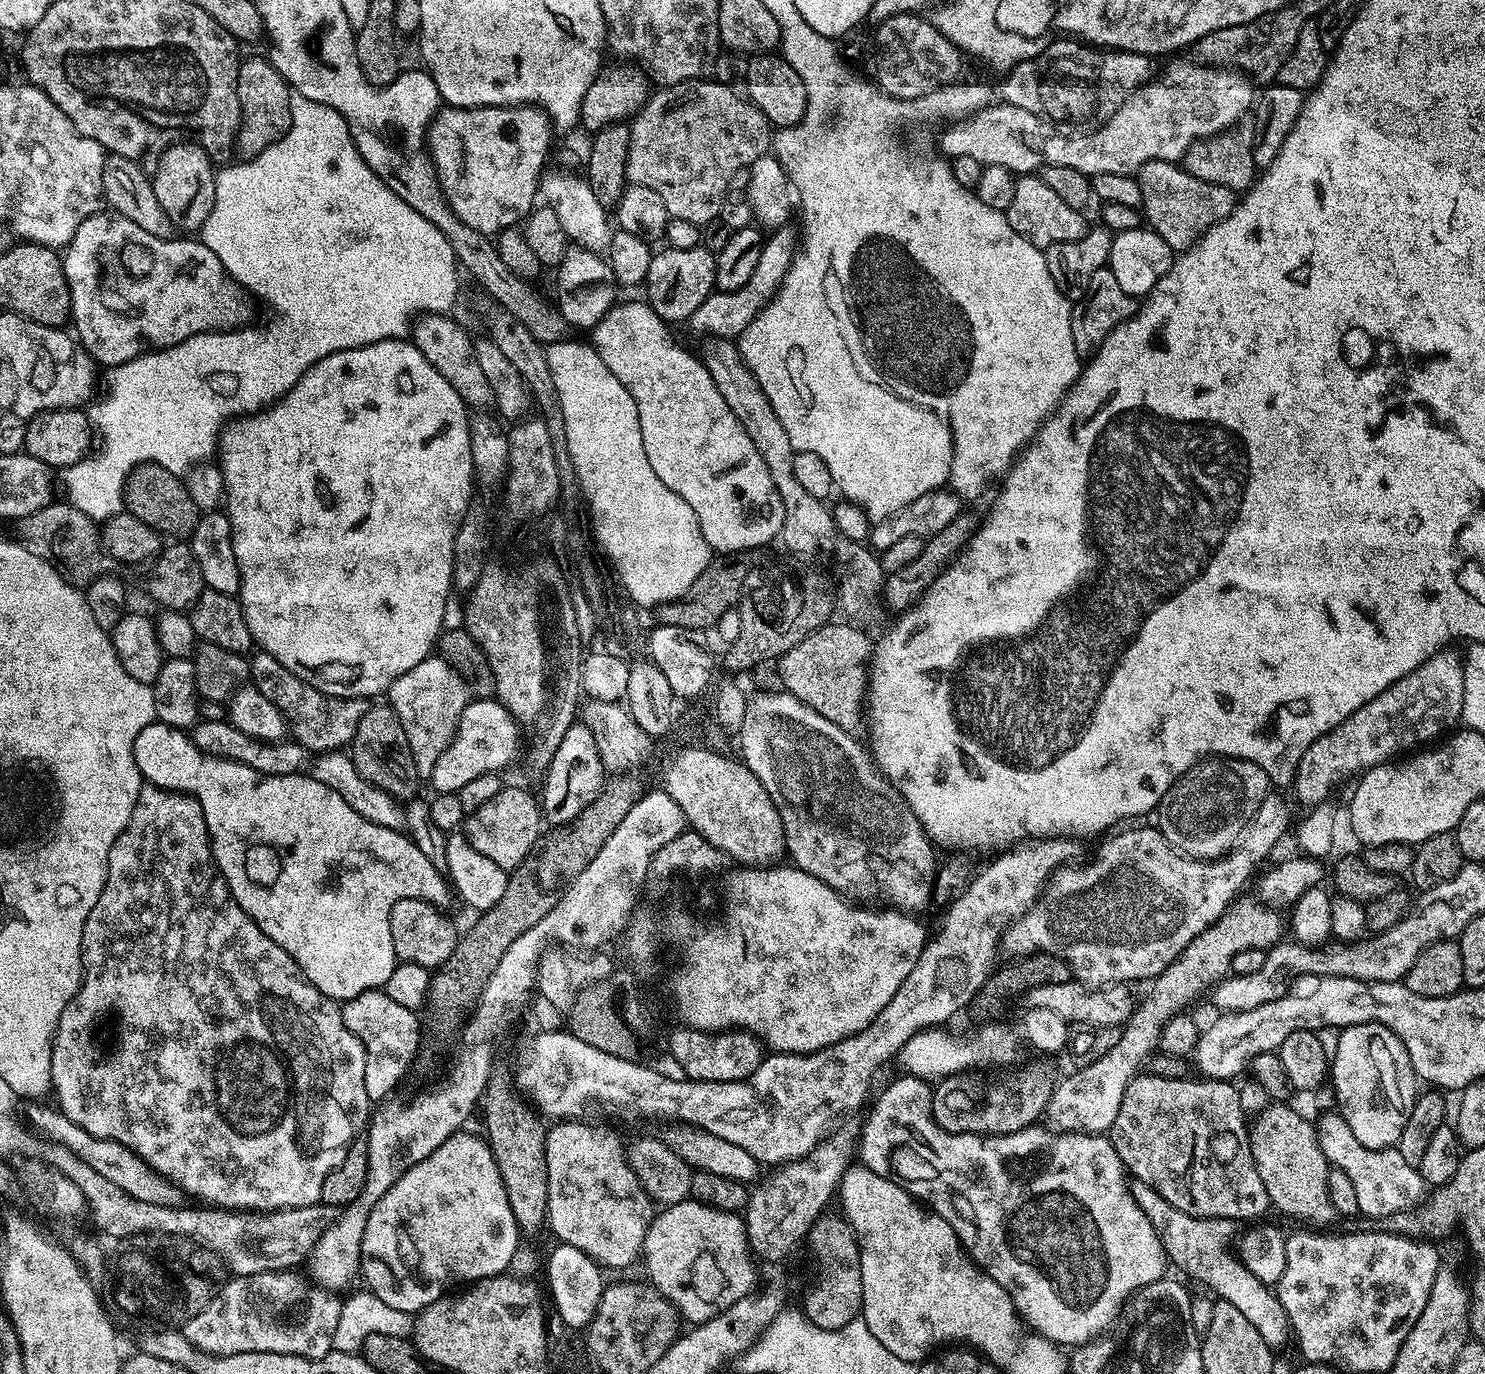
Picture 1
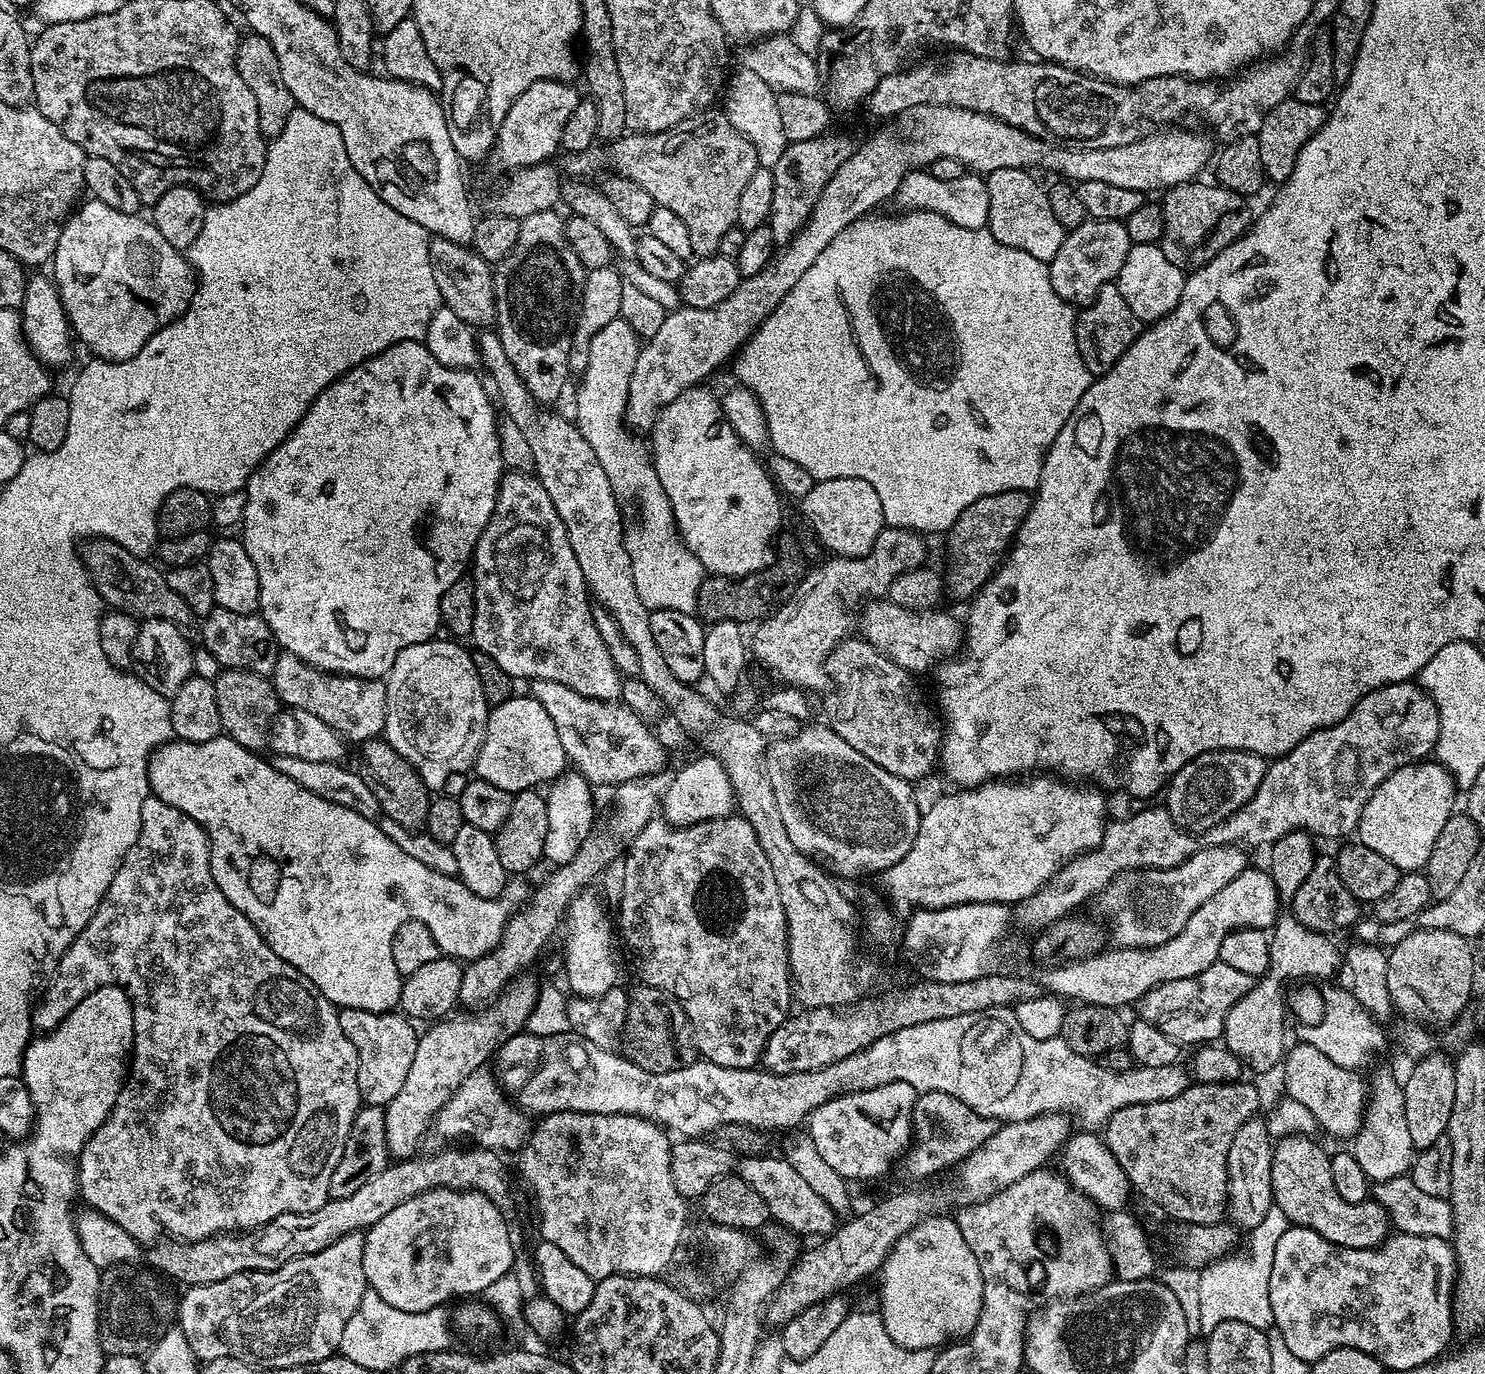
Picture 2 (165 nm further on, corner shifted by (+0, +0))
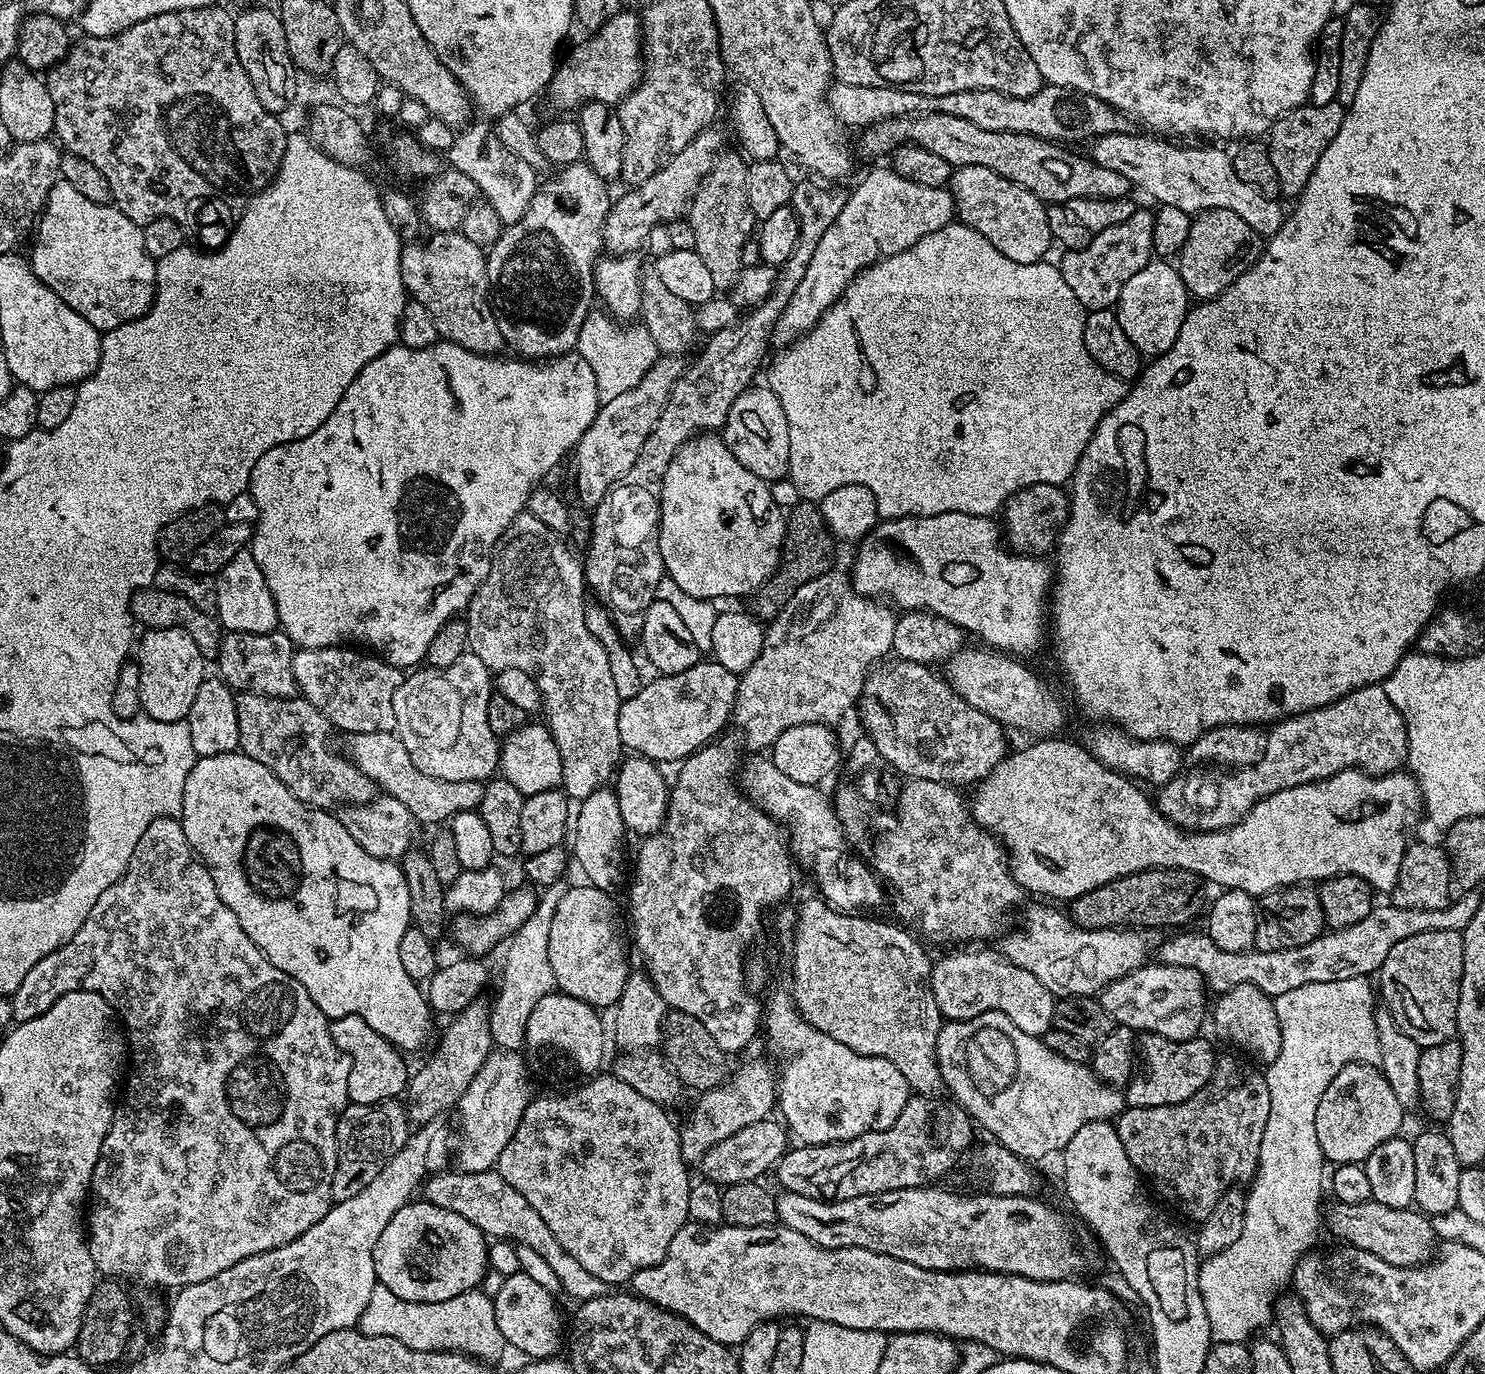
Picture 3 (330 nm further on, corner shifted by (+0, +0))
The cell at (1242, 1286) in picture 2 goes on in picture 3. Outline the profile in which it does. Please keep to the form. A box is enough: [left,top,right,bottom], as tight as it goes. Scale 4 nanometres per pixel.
[1197,978,1380,1344]

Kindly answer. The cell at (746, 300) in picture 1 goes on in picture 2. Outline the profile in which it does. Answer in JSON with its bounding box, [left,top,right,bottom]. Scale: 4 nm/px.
[624,106,1214,433]

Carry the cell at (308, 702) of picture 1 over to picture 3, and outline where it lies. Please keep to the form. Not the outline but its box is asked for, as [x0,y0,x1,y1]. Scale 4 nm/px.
[292,646,401,734]

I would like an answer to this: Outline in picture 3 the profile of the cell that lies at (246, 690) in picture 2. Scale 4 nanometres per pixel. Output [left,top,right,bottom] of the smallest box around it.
[236,692,378,810]

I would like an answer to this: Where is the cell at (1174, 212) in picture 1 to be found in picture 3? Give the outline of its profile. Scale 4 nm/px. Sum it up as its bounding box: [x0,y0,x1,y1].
[1178,210,1262,301]

